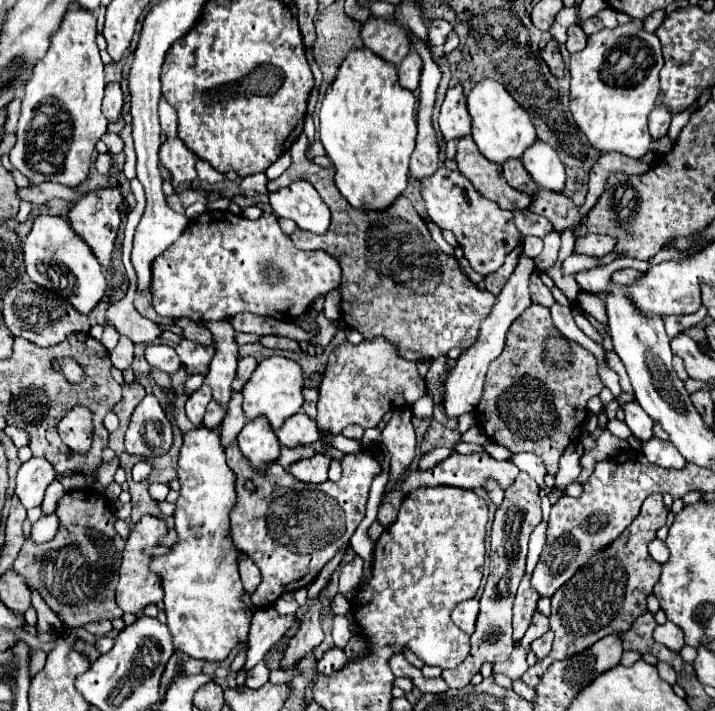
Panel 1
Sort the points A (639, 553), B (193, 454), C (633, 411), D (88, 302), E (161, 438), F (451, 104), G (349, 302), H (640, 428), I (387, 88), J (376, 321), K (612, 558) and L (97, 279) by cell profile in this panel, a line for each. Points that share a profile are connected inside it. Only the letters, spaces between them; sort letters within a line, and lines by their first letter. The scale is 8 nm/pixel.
A K
B
C H
D L
E
F
G J
I

